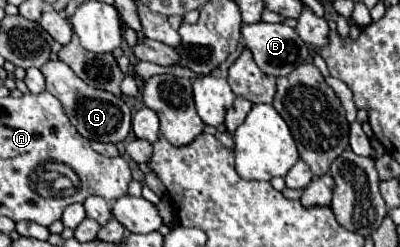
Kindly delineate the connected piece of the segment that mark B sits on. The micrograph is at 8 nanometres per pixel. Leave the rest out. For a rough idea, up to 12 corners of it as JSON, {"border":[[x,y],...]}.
{"border":[[245,24],[241,38],[269,76],[309,58],[285,24]]}

